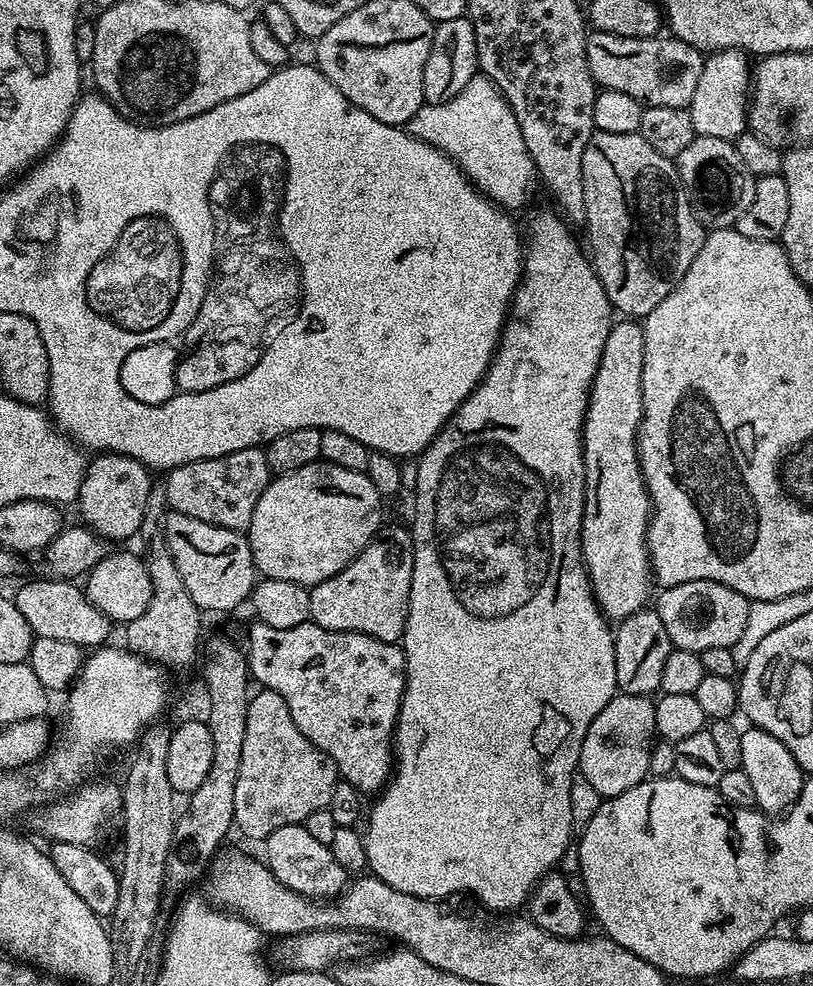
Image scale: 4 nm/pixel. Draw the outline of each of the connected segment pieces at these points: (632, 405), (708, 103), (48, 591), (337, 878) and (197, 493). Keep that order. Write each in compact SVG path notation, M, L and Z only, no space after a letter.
M632 318L621 321L621 324L620 321L613 323L612 333L608 335L595 382L592 383L588 413L584 416L584 513L580 531L584 568L588 571L596 605L612 622L641 612L649 603L654 589L652 562L648 558L648 521L652 519L653 506L640 469L640 451L636 445L640 438L640 423L644 418L642 370L646 338L643 323Z
M739 48L714 52L705 59L700 85L694 92L690 105L697 136L736 142L744 131L749 131L748 110L754 83L754 68L751 63L748 65L748 60L750 61L749 53L741 52Z
M43 579L28 580L14 593L18 610L25 616L33 637L58 638L58 642L70 642L82 650L95 650L107 645L113 625L106 613L90 603L83 587L71 580Z
M301 824L279 827L267 837L263 848L268 868L284 886L296 893L312 899L331 899L347 887L348 873L335 861L331 847L315 841Z
M263 447L238 450L218 458L206 458L198 462L186 462L171 469L162 481L164 503L171 511L198 518L198 522L210 522L226 530L244 532L254 518L254 506L266 490L270 473L268 454Z

